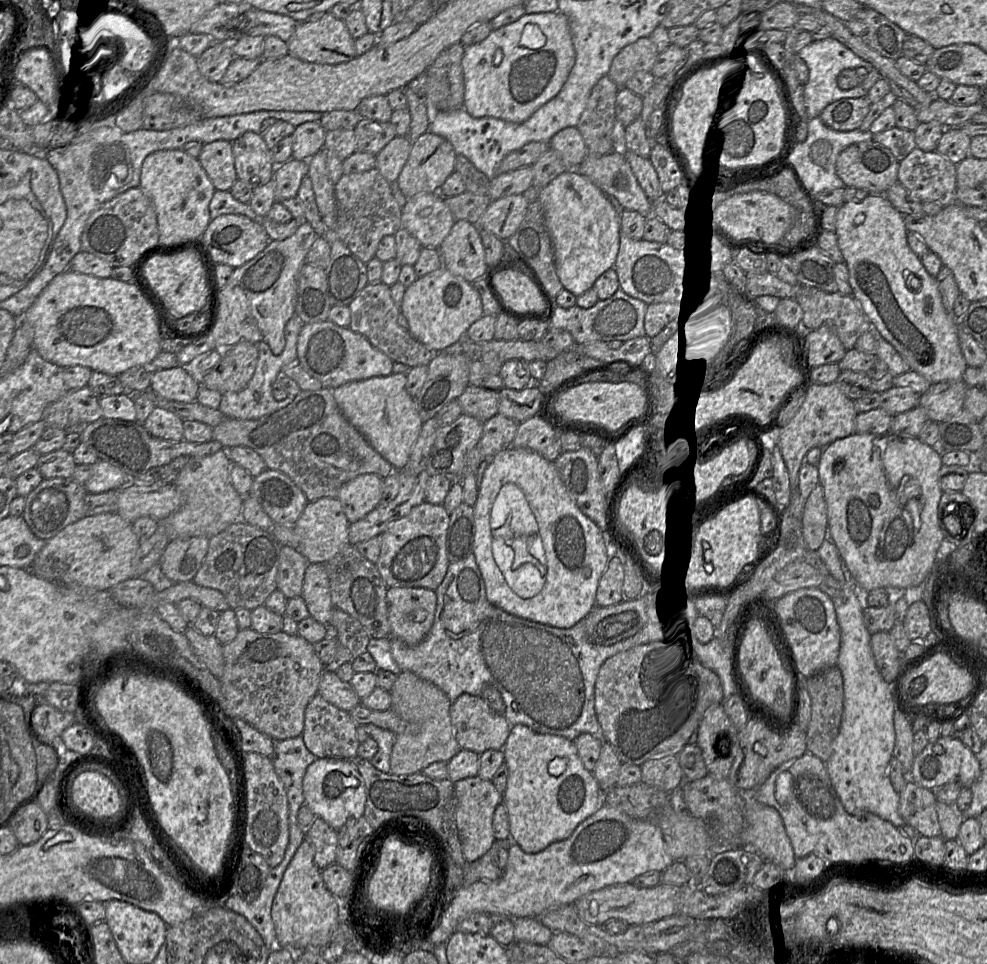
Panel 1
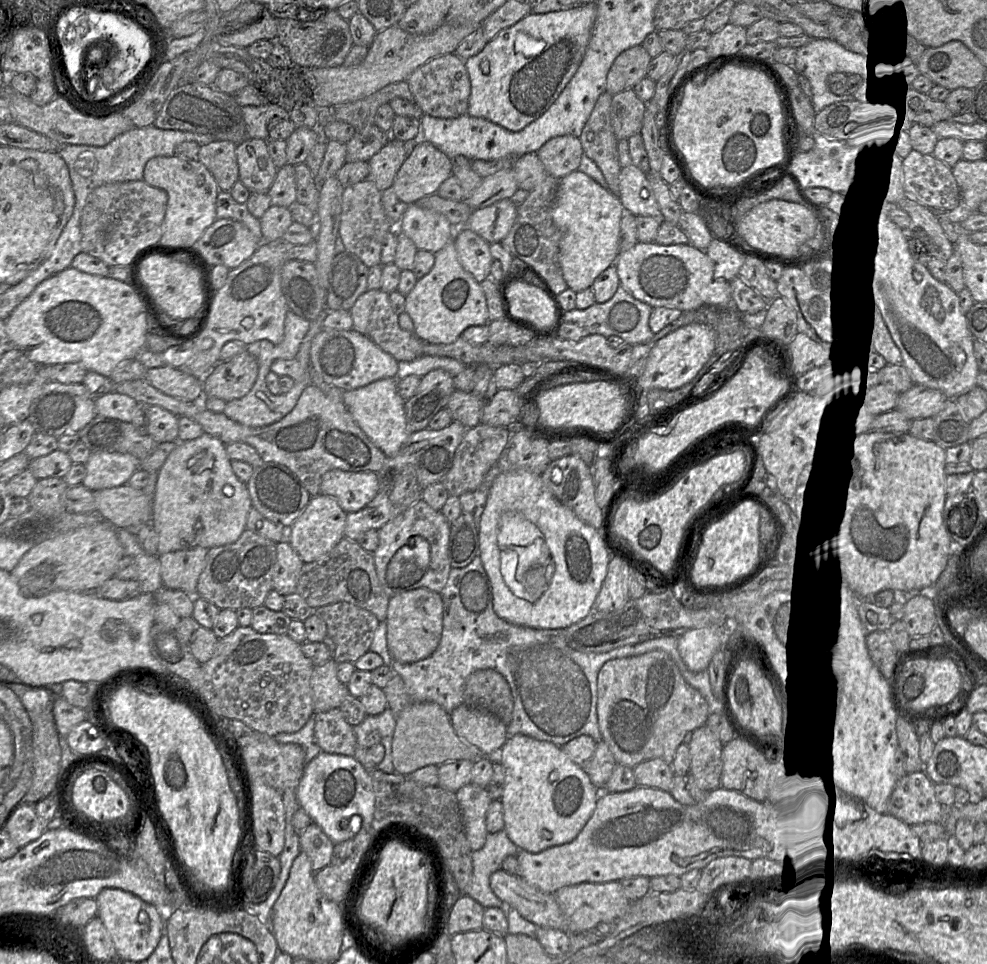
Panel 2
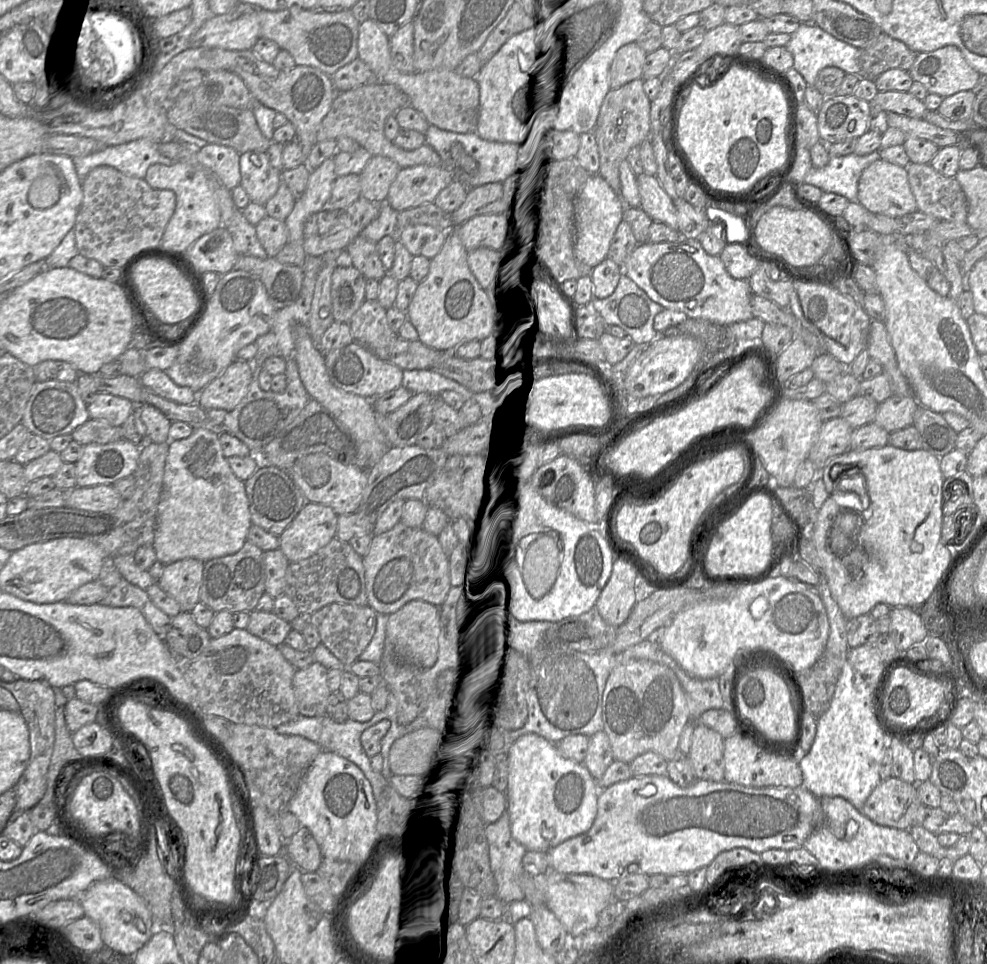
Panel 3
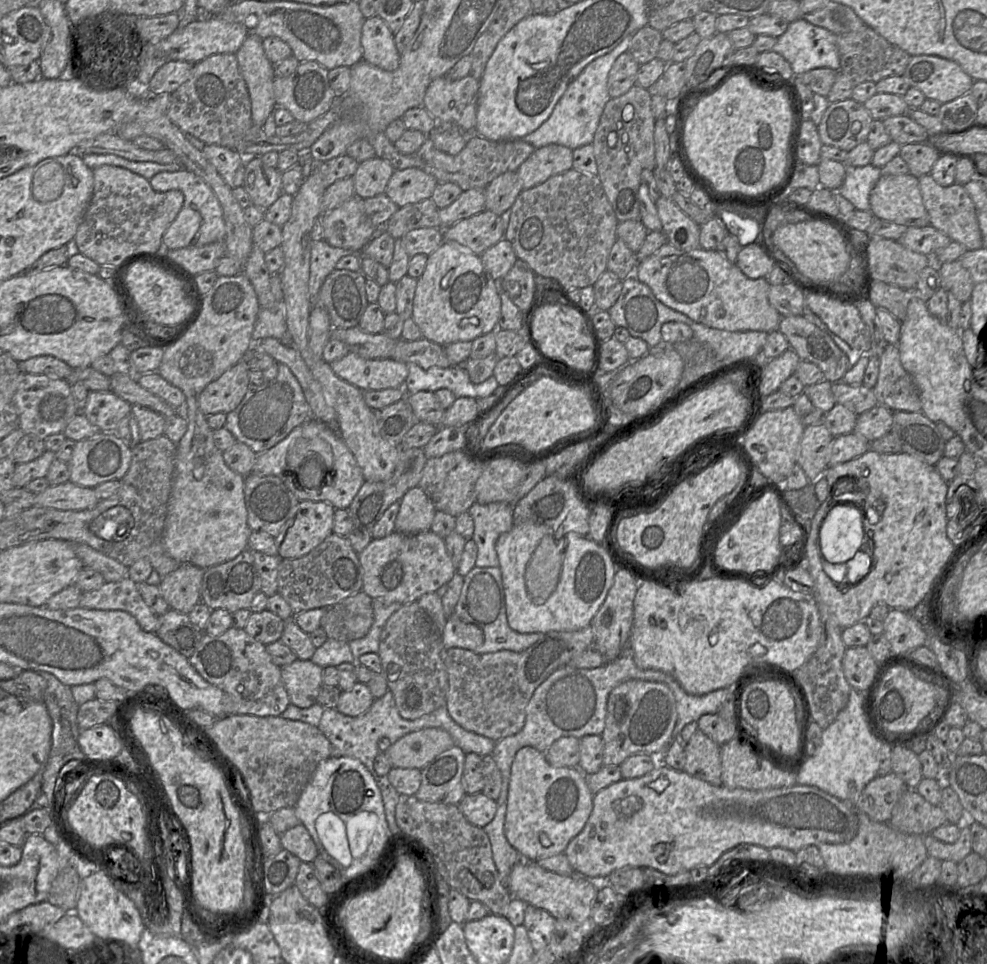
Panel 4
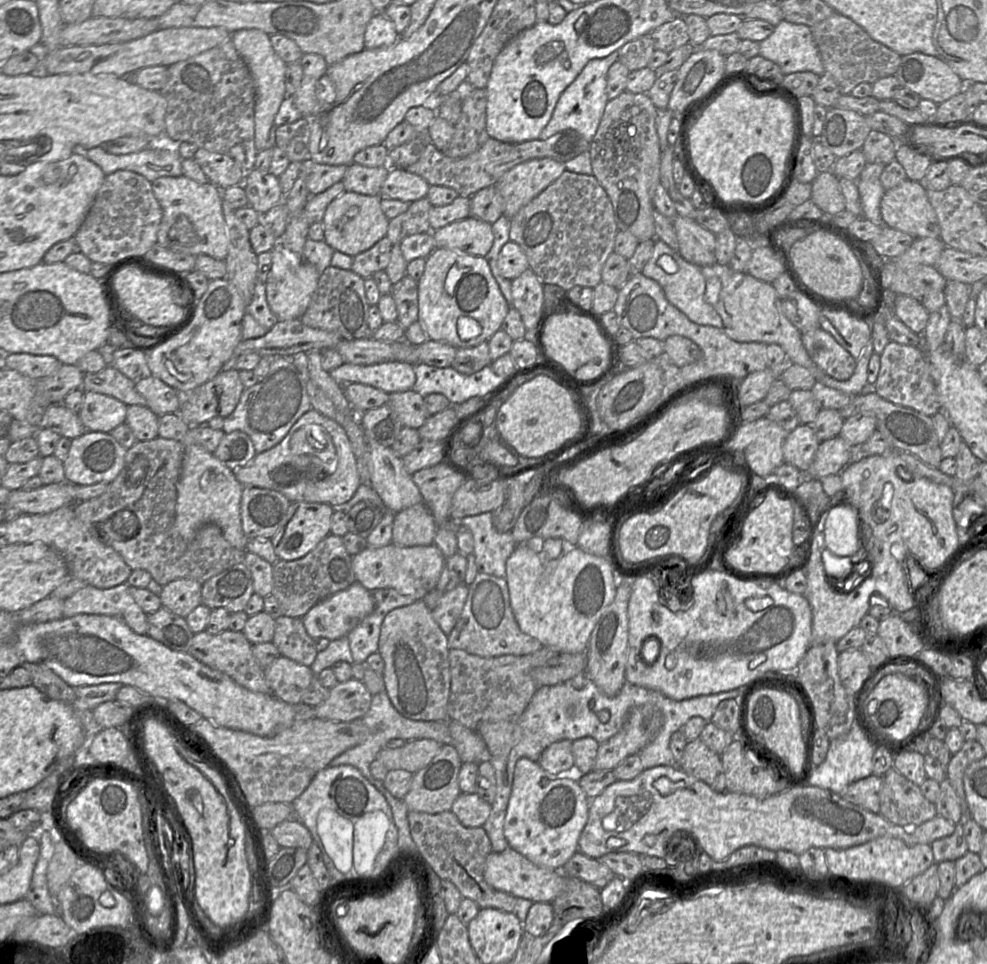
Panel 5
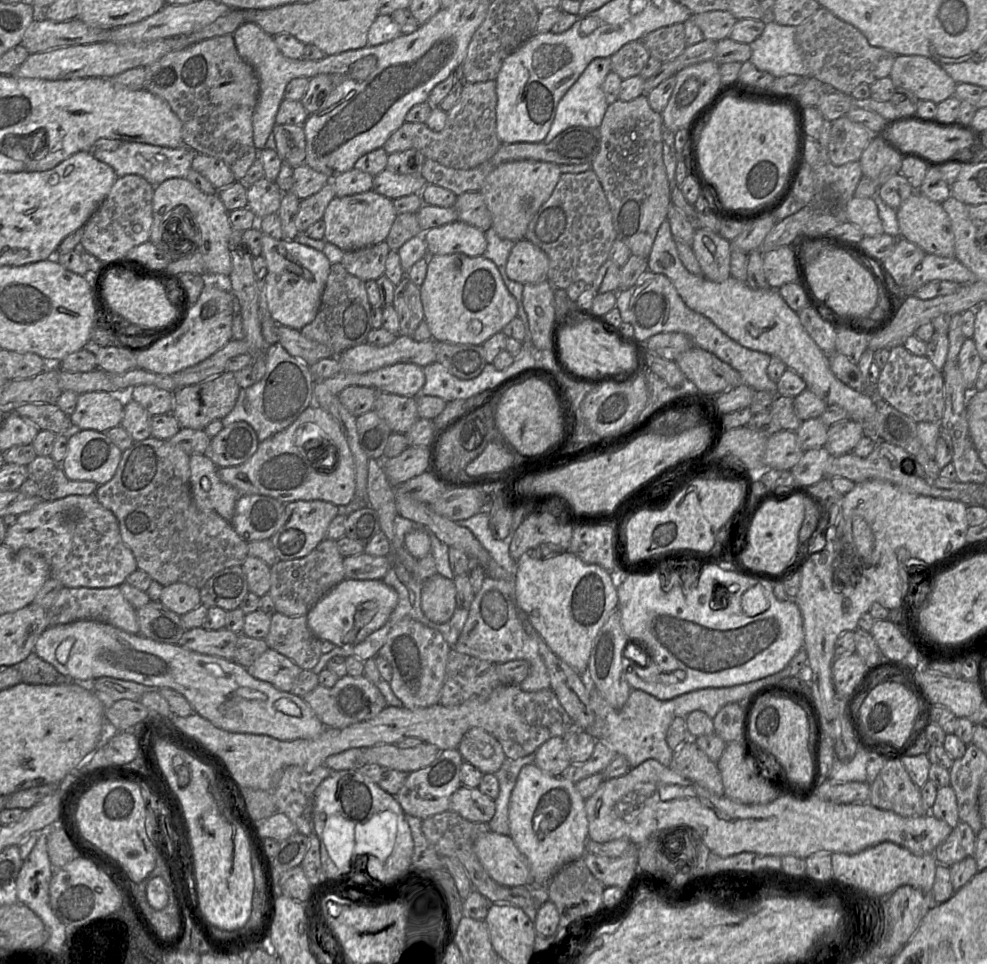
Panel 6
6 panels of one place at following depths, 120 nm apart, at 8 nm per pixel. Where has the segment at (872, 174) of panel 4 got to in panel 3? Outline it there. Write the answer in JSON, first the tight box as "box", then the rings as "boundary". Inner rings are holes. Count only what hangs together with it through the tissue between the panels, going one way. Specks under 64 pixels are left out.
{"box":[803,152,879,202],"boundary":[[[879,152],[864,156],[831,156],[824,167],[812,167],[803,183],[816,186],[823,192],[842,195],[850,202],[858,202],[857,186],[861,173],[879,158]]]}

